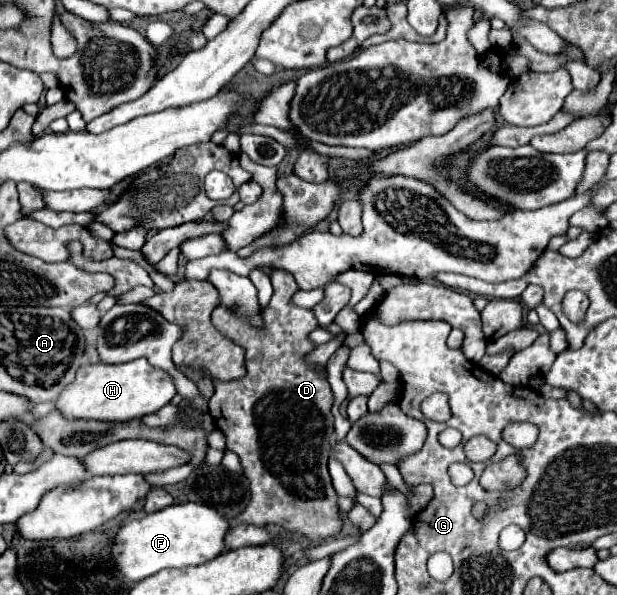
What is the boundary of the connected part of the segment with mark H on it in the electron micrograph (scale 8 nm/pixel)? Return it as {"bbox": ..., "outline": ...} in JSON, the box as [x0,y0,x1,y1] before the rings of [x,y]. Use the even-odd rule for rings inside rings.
{"bbox":[58,358,178,422],"outline":[[[138,358],[126,364],[84,364],[78,368],[76,378],[58,396],[58,410],[66,418],[90,418],[104,422],[126,422],[152,414],[178,394],[174,380],[164,370],[150,366],[146,358]]]}

